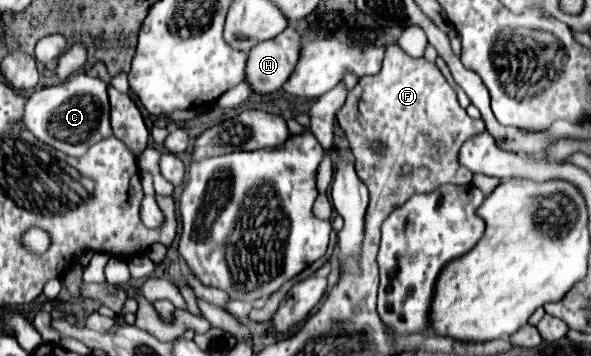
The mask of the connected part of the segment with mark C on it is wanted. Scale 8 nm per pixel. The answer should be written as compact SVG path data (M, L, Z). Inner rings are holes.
M86 73L72 75L68 81L44 89L36 89L24 105L24 117L22 123L32 135L66 153L72 157L82 157L88 147L102 141L104 137L112 135L110 129L110 105L108 105L108 85L96 77L90 77Z

